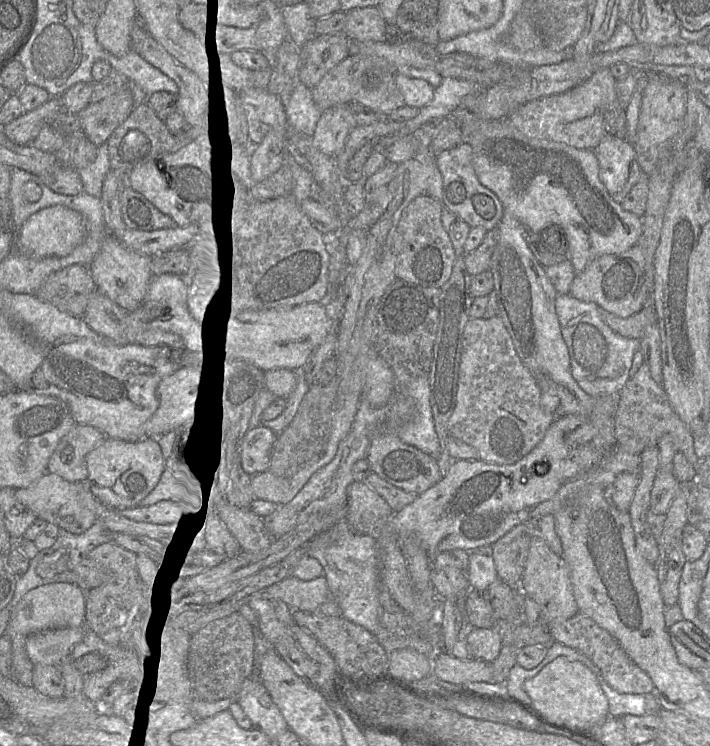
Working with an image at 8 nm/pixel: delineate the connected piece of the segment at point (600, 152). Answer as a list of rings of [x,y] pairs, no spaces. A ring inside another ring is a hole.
[[[606,134],[593,150],[599,166],[599,178],[610,197],[621,204],[641,176],[633,145]]]

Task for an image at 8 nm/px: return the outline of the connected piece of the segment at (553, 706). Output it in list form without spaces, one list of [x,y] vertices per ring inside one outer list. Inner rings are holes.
[[[560,656],[546,664],[543,669],[534,677],[524,683],[524,689],[531,698],[531,708],[542,718],[567,726],[573,730],[590,730],[609,716],[609,703],[604,694],[596,675],[583,663]]]

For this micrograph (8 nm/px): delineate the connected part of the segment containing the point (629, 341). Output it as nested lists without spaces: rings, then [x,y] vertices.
[[[570,293],[557,294],[555,309],[563,339],[567,345],[571,374],[587,394],[598,397],[618,394],[630,378],[629,370],[640,339],[614,332],[605,322],[600,306],[574,298]]]

